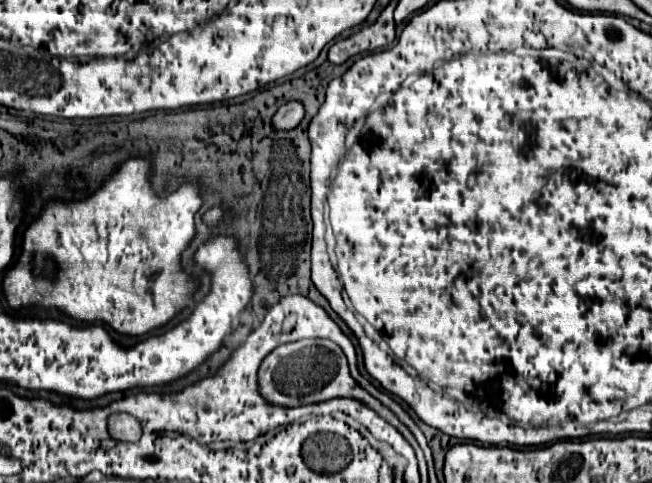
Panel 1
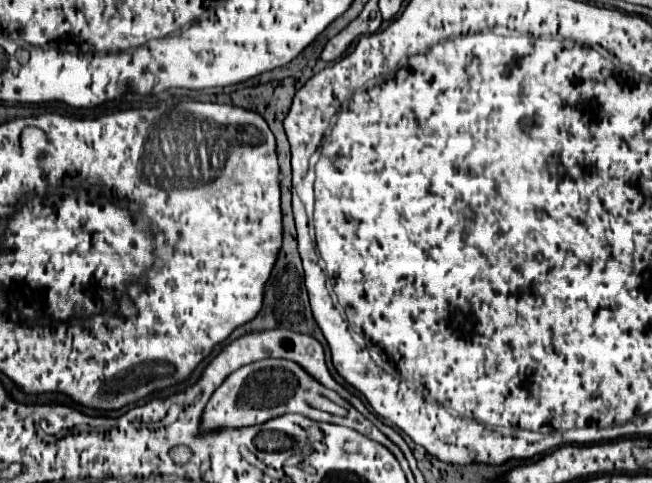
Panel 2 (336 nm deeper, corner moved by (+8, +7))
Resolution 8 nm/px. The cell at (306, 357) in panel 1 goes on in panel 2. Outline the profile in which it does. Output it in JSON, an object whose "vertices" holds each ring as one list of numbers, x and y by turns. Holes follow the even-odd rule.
{"vertices":[[274,357,242,365,240,369,236,369,236,373,230,373,224,379,224,383,214,391,214,395,210,397,210,401,208,401,206,409,204,409,202,425,204,425,204,429,260,425,260,423,266,423,272,417,284,415,284,413,300,413,300,415,310,417,314,421,326,421,326,423,346,425,346,427,352,427,352,429,360,431,366,437,372,437,374,441,382,443,388,449,394,445,384,433,378,431,378,427,374,427,370,421,366,421,366,417,362,413,358,413,350,403,346,403,344,399,340,399,338,395,334,395,332,391,328,391,324,385,320,385,300,365,296,365,294,361,284,361,284,359,274,359],[314,395,322,395,326,399,334,401,336,405,344,407,348,411,348,415,342,417,342,415,334,415,334,413,316,409,314,403,312,403]]}

